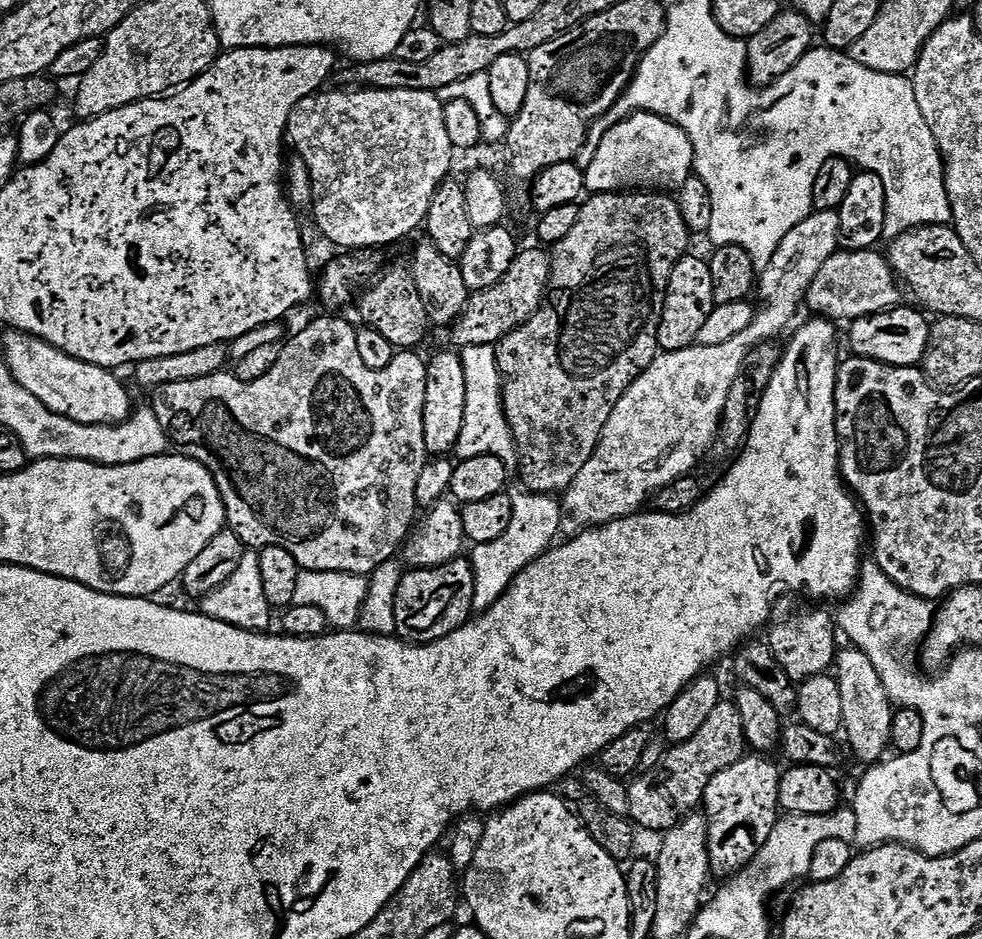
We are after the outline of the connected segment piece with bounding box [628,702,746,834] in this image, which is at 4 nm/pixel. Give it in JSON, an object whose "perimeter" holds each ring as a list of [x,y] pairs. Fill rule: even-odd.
{"perimeter":[[[722,702],[714,706],[710,718],[689,741],[672,744],[664,757],[649,772],[641,772],[628,784],[630,810],[628,816],[637,829],[664,834],[684,817],[701,807],[706,786],[714,774],[722,774],[746,755],[742,714],[735,703]]]}

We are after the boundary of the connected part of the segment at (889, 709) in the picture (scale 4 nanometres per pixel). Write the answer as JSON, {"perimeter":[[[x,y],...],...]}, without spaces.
{"perimeter":[[[853,646],[846,648],[845,652],[843,649],[834,661],[836,667],[834,677],[840,684],[842,696],[844,720],[842,732],[843,735],[848,735],[848,742],[860,759],[876,762],[885,755],[884,751],[889,751],[892,743],[894,707],[885,687],[882,686],[882,678],[878,678],[878,670],[874,670],[870,658],[866,658],[866,654],[860,648]]]}

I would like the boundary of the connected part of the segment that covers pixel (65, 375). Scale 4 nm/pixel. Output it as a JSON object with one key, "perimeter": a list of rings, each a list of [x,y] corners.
{"perimeter":[[[15,330],[5,331],[4,349],[2,355],[7,360],[12,377],[17,380],[21,387],[34,394],[42,406],[49,408],[54,414],[68,416],[74,422],[83,424],[120,424],[128,419],[134,411],[134,403],[128,397],[128,392],[124,389],[124,384],[119,380],[115,371],[103,368],[97,364],[87,364],[62,350],[58,350],[52,344],[47,344],[44,340],[39,340],[37,336],[30,336],[27,332],[17,332]]]}

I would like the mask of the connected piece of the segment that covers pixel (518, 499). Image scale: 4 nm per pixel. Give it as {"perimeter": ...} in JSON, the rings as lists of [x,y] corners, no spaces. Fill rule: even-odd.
{"perimeter":[[[531,490],[523,491],[511,493],[514,506],[514,518],[510,522],[512,532],[506,532],[508,536],[502,534],[502,538],[494,538],[494,542],[490,542],[492,548],[488,548],[488,564],[492,564],[492,568],[472,568],[474,570],[472,607],[477,613],[494,606],[494,602],[498,602],[498,598],[502,598],[502,594],[506,594],[506,590],[514,582],[514,578],[518,578],[518,574],[522,570],[526,570],[526,566],[533,564],[543,552],[553,547],[561,535],[561,501],[552,494]],[[504,540],[512,540],[512,544],[508,544],[508,556],[512,556],[512,564],[516,564],[516,568],[504,568],[504,560],[496,560],[496,556],[504,556]]]}

